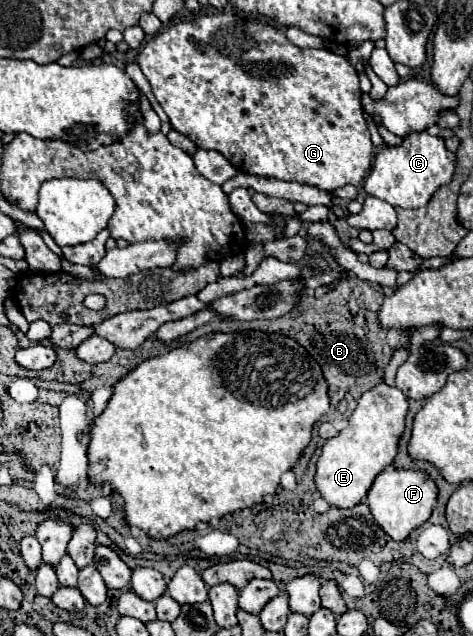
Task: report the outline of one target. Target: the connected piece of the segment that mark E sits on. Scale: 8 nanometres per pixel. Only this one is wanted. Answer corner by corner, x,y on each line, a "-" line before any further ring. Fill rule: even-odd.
384,382
376,384
372,390
364,392
356,410
350,416
348,428
344,428
338,436
326,440
322,446
322,454
316,462
314,484
320,496
334,508
352,508
360,504
374,478
392,464
396,456
396,444
400,434
404,432
404,418
408,412
406,396

